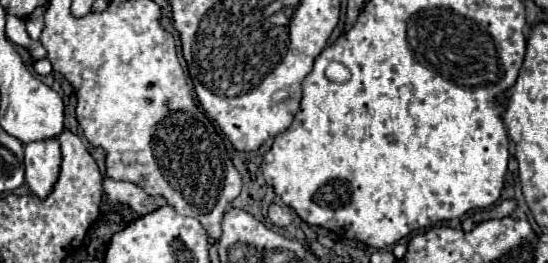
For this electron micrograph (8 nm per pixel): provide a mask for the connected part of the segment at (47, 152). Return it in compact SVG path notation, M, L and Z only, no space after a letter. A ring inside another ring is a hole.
M42 140L24 146L26 158L26 182L30 186L32 196L46 198L50 190L54 190L54 182L58 180L62 154L60 144L56 140Z

